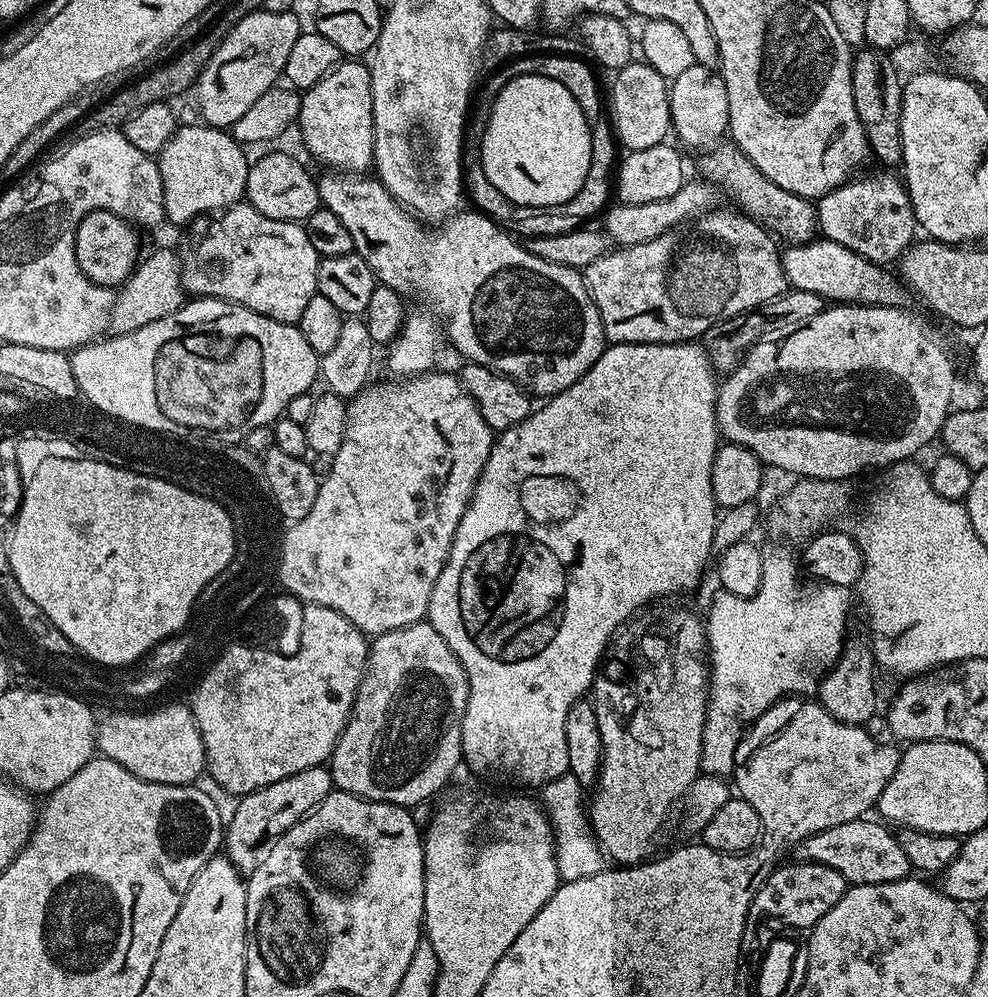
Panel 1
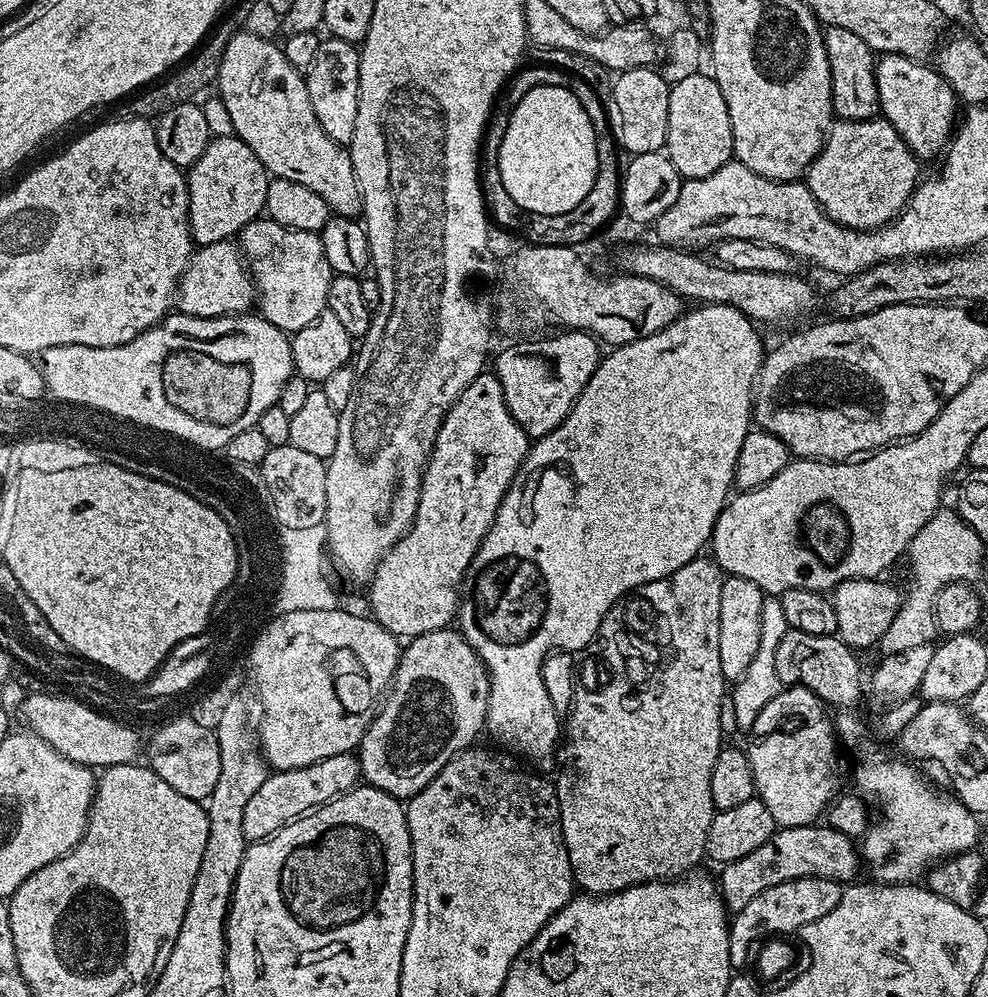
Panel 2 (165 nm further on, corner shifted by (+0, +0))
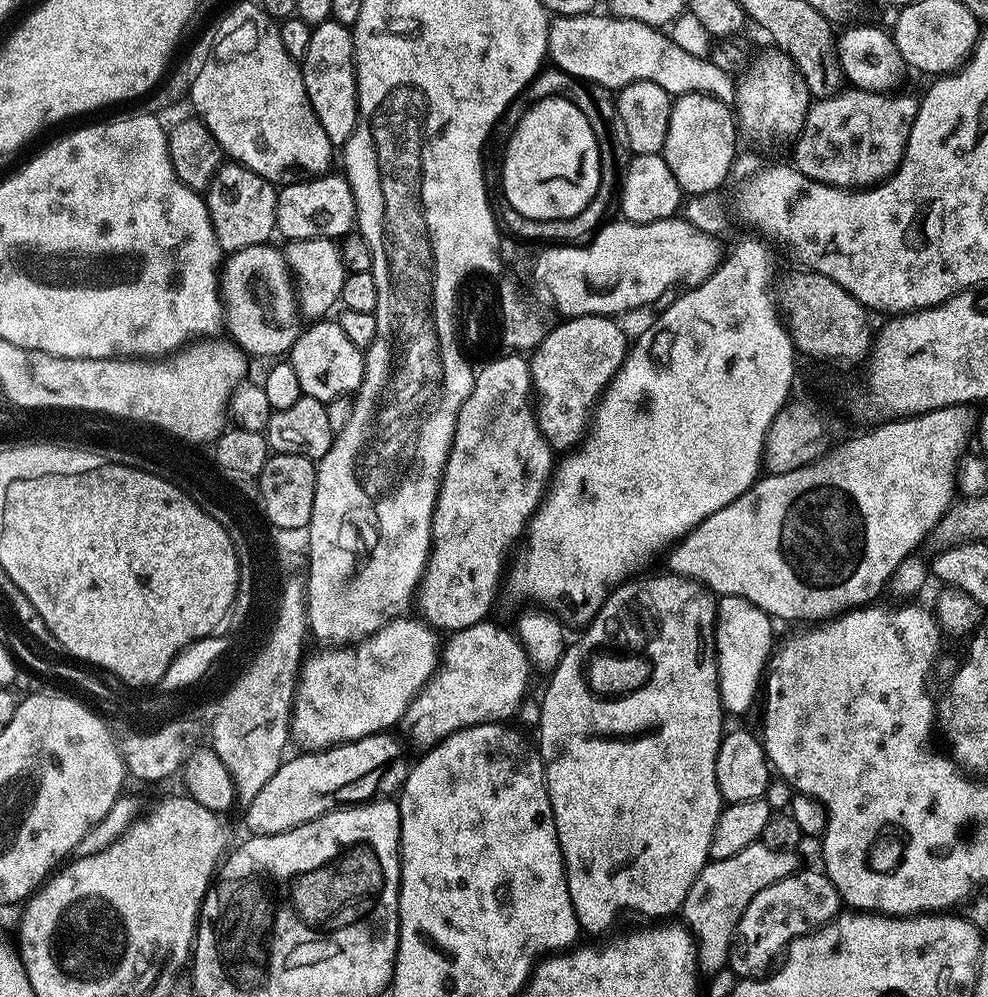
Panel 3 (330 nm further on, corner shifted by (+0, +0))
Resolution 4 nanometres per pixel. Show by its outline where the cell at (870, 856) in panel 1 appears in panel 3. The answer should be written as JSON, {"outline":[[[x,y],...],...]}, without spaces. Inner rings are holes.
{"outline":[[[757,842],[746,846],[746,850],[738,850],[738,854],[725,860],[709,860],[698,878],[694,878],[690,894],[686,894],[682,909],[682,917],[684,916],[685,920],[683,923],[695,941],[696,963],[701,973],[716,972],[727,965],[736,927],[746,906],[750,906],[750,898],[754,898],[758,890],[766,890],[766,886],[797,871],[798,864],[794,853],[779,852],[764,843]]]}

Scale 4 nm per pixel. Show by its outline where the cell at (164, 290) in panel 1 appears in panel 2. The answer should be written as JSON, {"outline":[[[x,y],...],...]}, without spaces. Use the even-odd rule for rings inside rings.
{"outline":[[[232,240],[205,244],[193,251],[178,289],[178,308],[185,316],[214,318],[247,313],[256,300],[252,273],[237,245]]]}

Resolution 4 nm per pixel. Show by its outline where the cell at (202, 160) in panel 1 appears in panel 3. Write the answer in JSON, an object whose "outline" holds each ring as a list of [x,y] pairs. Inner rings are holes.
{"outline":[[[228,162],[206,193],[208,213],[221,253],[231,254],[246,250],[246,246],[267,244],[276,232],[277,189],[266,178],[254,174],[239,162]]]}

